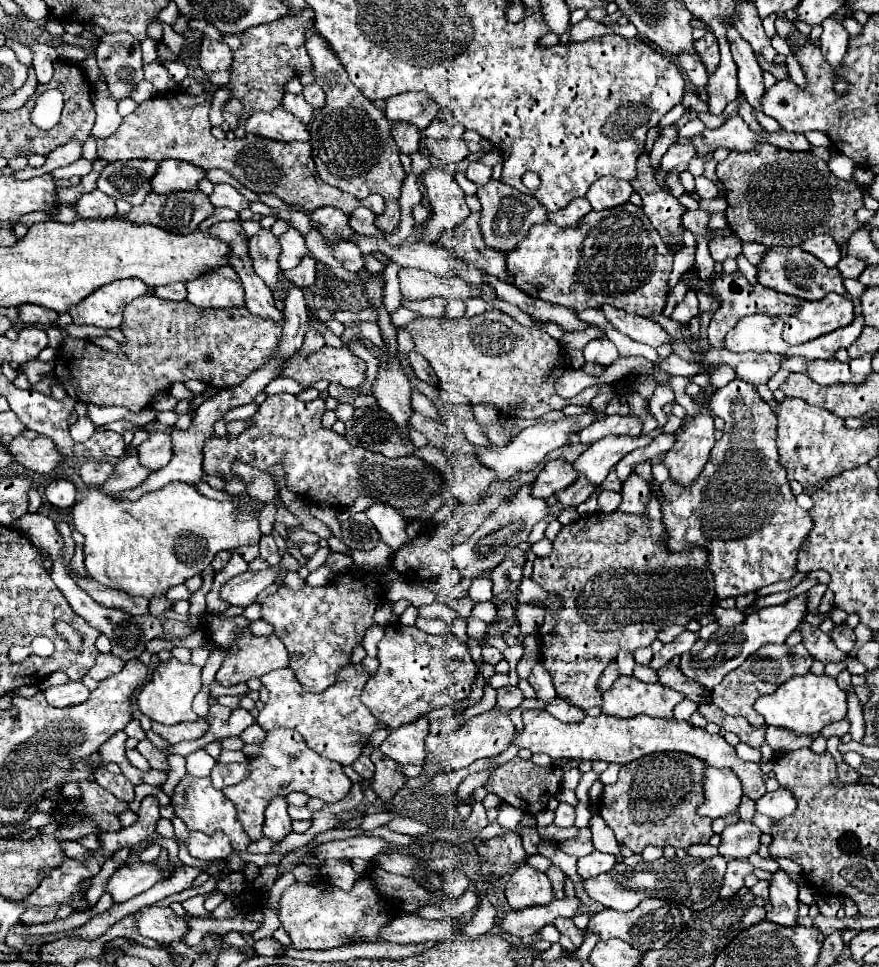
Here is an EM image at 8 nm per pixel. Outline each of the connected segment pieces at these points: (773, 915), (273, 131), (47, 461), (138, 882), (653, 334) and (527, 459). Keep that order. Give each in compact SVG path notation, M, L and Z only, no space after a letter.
M773 873L771 881L771 905L773 909L767 913L767 921L773 921L783 927L797 925L797 883L785 873Z
M277 107L271 113L263 113L263 111L253 113L245 123L245 131L257 137L275 139L283 143L309 141L307 127L297 117L287 113L283 107Z
M19 435L7 445L7 449L13 453L13 461L19 467L35 473L51 473L51 469L57 469L57 465L65 461L53 441L45 435L39 435L37 439L25 439Z
M127 863L111 875L105 885L105 893L113 897L113 903L125 903L159 881L163 881L163 873L151 863Z
M603 305L601 311L615 325L617 331L621 331L627 337L631 337L633 341L647 343L651 347L659 347L659 345L671 343L671 335L659 323L655 323L655 321L651 321L647 317L639 317L639 315L627 313L627 311L615 309L611 305Z
M591 411L591 413L583 413L583 415L575 415L575 417L565 417L559 421L551 421L551 423L539 423L535 427L527 427L523 429L513 443L509 443L507 447L493 447L493 449L479 449L477 457L491 469L495 469L497 479L509 479L513 477L517 471L529 471L533 469L537 463L541 463L545 459L545 455L553 449L559 449L563 445L569 443L569 435L571 433L579 433L581 429L585 429L587 425L591 425L601 413L599 411Z

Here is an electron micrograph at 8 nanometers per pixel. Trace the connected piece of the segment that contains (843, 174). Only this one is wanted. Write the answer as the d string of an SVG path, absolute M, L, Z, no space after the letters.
M833 153L833 157L829 159L829 169L831 169L839 179L853 181L851 171L855 169L855 163L853 163L849 157L845 157L845 155L841 155L841 153Z

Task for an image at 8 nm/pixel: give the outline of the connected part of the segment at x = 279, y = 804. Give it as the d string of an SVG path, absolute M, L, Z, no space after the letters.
M277 797L269 803L265 811L265 825L263 825L263 835L269 837L271 841L281 841L287 833L291 833L291 817L287 813L287 803L285 797Z

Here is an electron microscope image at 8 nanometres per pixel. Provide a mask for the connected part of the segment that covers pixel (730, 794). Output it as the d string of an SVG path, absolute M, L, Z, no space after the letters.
M707 769L703 777L703 805L699 805L697 813L703 817L719 819L731 813L739 813L741 803L741 783L731 773L731 769Z

